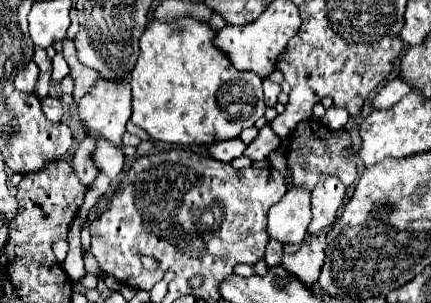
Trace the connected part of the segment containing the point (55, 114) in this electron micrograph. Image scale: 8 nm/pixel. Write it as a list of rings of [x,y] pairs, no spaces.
[[[50,96],[42,98],[42,110],[44,110],[44,114],[46,114],[48,120],[52,120],[54,123],[62,120],[62,112],[64,110],[62,110],[62,102],[58,98],[50,98]]]

